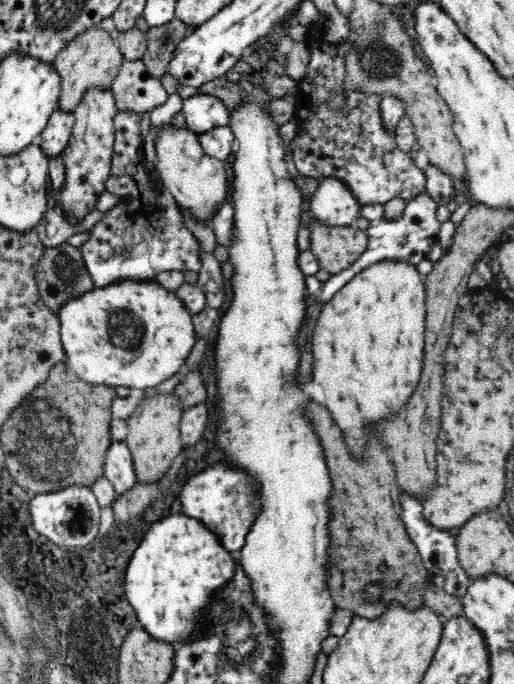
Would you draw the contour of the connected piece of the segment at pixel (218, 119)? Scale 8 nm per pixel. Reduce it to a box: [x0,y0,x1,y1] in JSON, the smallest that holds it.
[181,93,231,134]

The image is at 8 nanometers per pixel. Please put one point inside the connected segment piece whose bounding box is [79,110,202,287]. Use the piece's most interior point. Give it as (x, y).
(145, 233)

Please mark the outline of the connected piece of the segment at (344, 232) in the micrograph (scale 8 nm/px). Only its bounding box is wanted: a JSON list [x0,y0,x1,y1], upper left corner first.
[309,216,366,273]

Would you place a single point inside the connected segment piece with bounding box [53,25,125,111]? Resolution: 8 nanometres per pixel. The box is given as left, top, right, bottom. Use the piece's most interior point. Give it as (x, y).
(92, 57)

